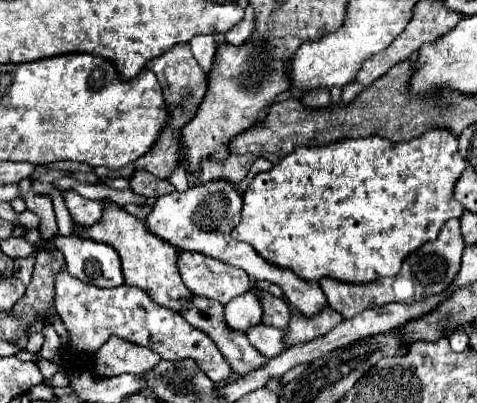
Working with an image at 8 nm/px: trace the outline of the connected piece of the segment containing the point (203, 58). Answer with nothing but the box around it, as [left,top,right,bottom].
[189,35,215,73]

